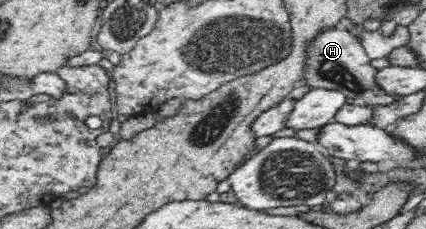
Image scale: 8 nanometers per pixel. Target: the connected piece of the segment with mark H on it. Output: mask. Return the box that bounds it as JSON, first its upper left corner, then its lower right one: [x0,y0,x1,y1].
[299,26,399,106]

